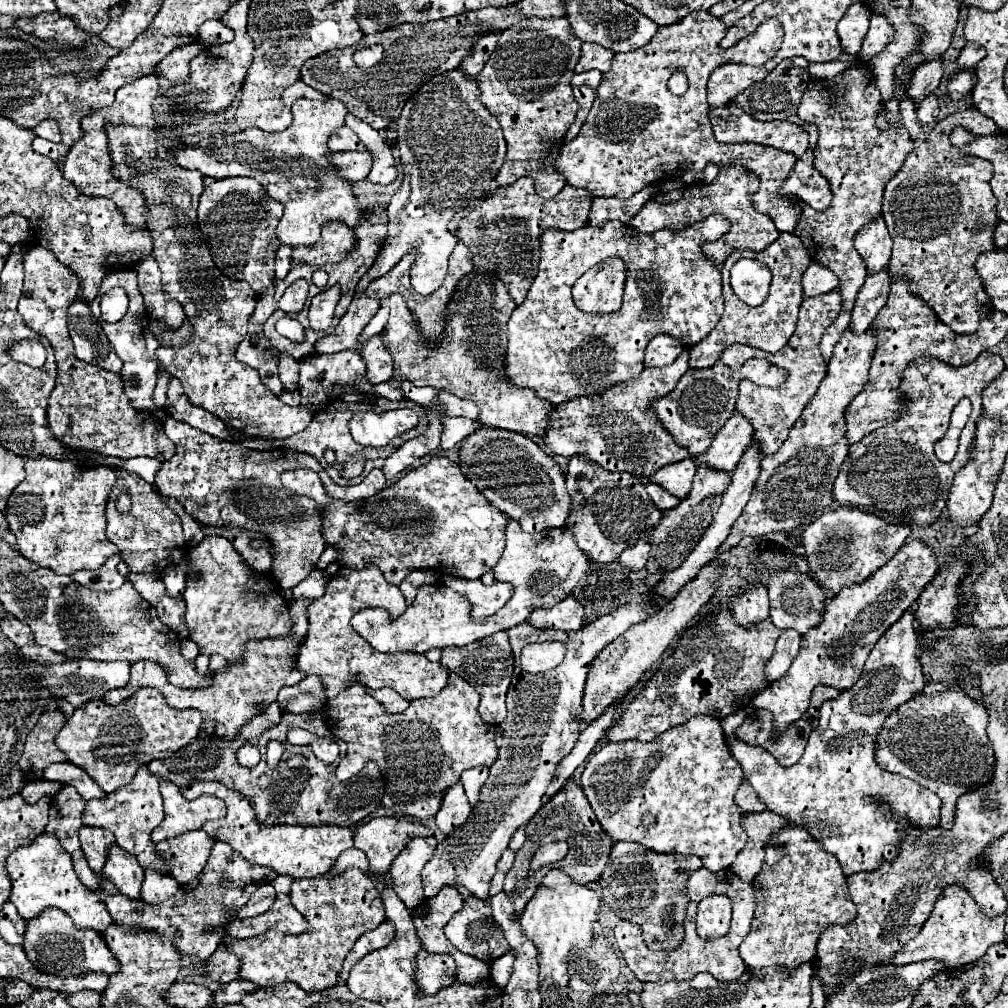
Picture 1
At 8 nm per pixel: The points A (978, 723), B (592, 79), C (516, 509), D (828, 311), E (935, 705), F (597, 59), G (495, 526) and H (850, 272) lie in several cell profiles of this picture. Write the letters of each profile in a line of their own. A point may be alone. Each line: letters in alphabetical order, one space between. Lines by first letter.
A E
B
C
D
F
G
H

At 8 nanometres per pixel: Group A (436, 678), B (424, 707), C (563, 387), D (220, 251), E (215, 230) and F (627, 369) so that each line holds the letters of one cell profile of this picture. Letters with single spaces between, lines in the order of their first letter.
A
B
C F
D E

